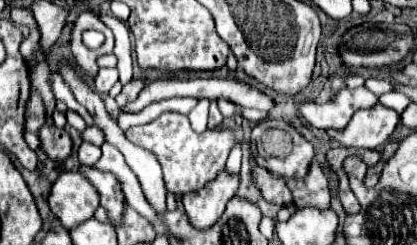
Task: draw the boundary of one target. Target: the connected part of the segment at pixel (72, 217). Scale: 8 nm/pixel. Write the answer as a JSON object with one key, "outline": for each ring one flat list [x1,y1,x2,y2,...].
{"outline":[[68,171,54,181,48,205,54,217,60,219,62,227,72,229,94,215,98,209,98,193,78,171]]}

